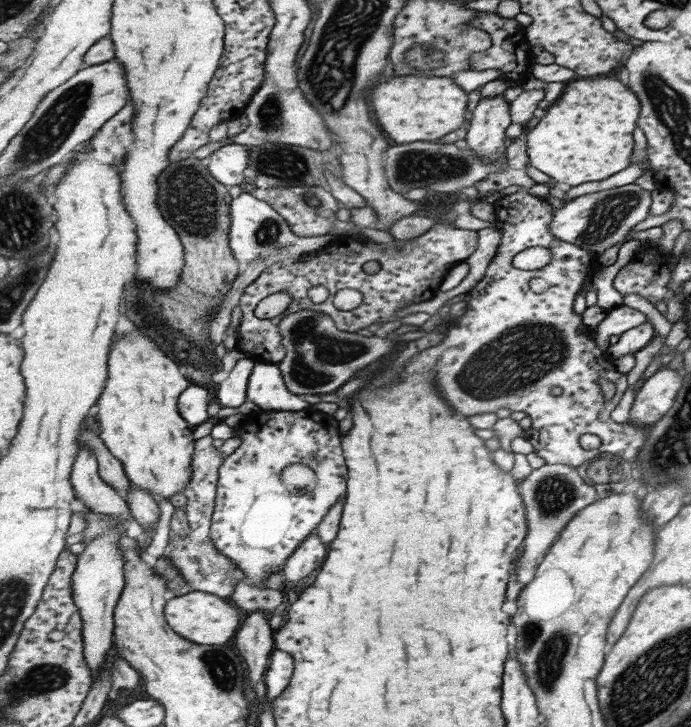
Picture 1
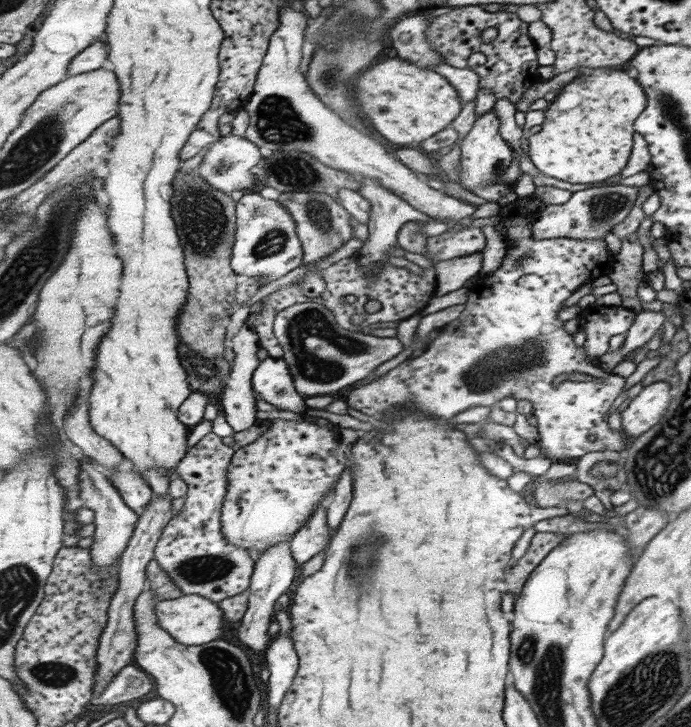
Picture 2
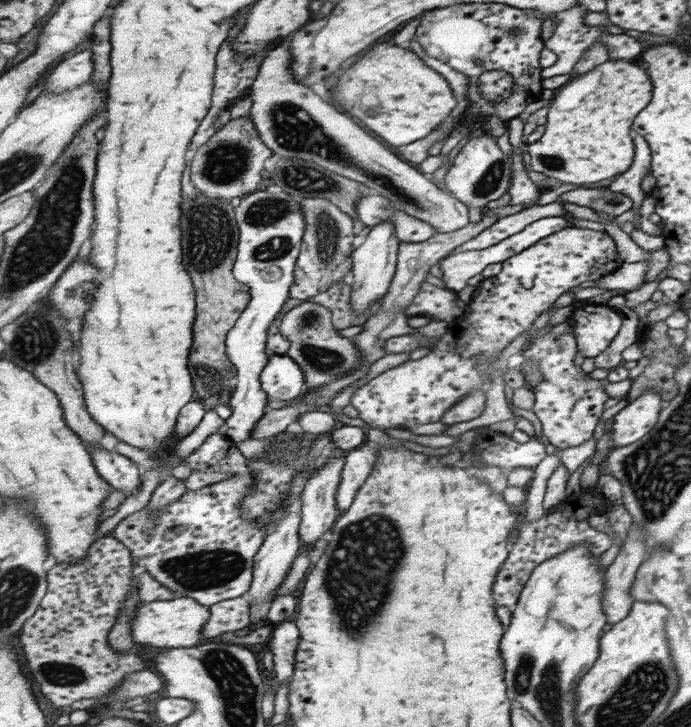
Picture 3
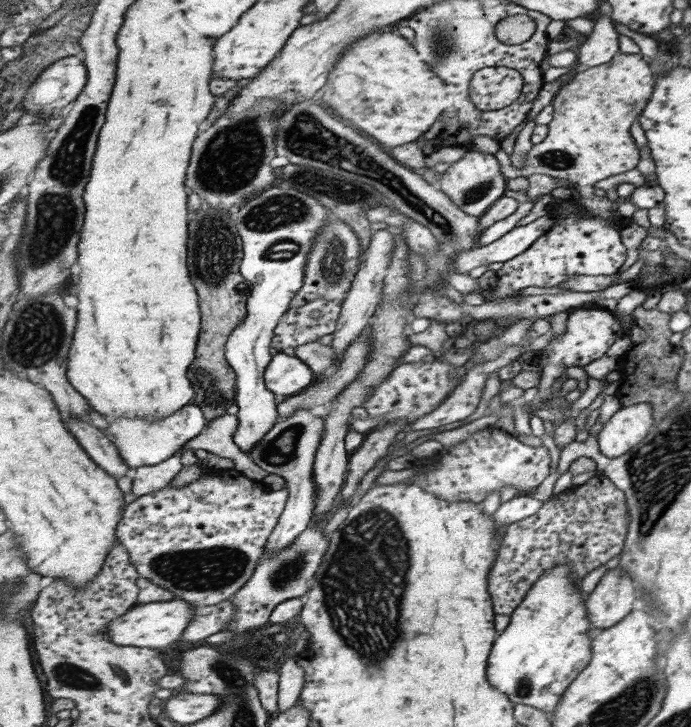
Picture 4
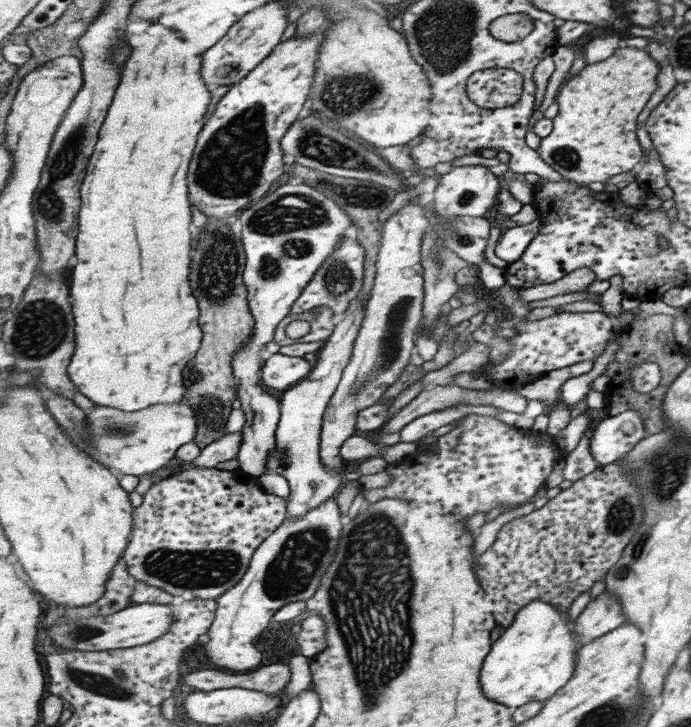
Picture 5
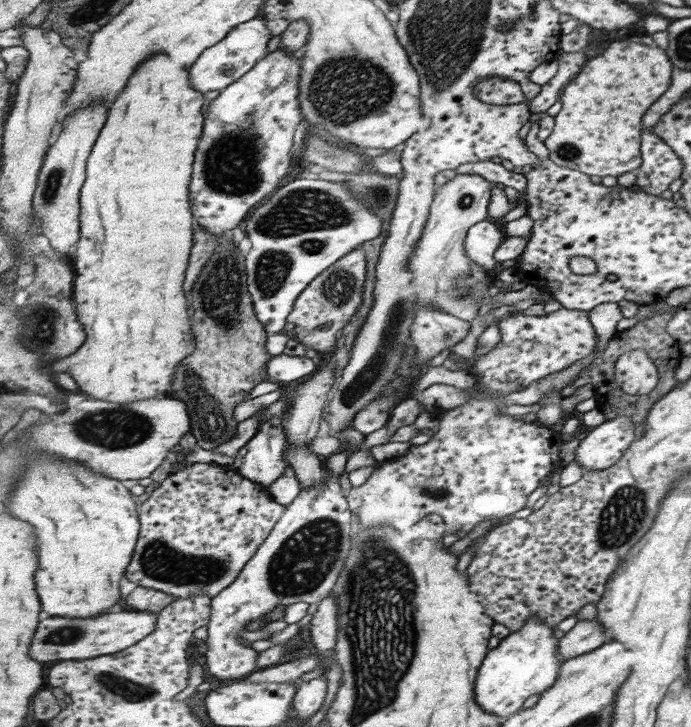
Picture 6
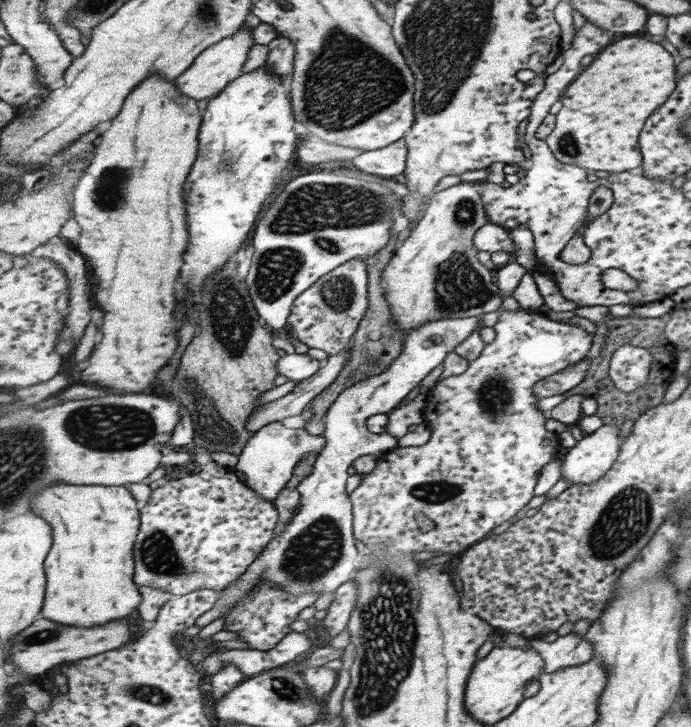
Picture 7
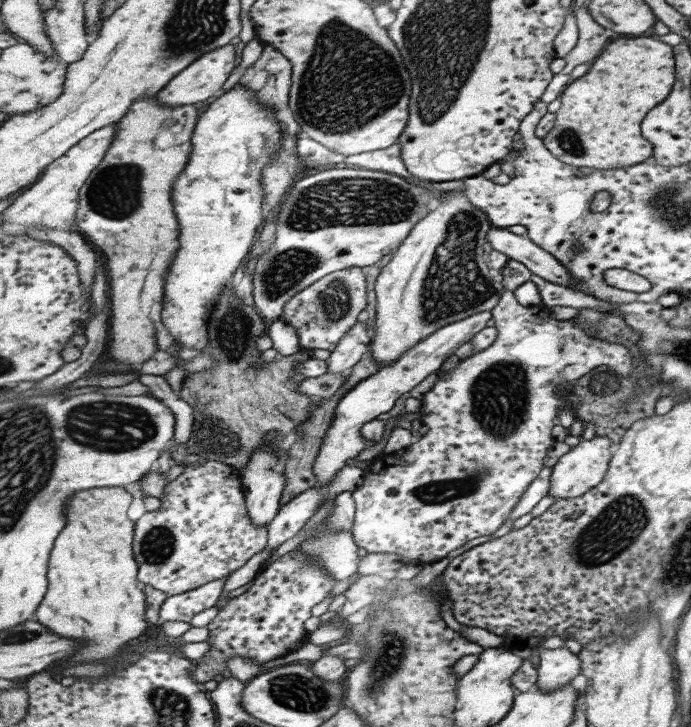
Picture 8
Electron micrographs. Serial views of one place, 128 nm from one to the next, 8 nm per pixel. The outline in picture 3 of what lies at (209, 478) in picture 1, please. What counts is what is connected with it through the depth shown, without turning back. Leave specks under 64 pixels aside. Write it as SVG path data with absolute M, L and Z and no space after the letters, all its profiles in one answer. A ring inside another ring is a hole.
M211 434L205 440L205 444L199 450L195 450L187 461L194 472L223 472L231 474L231 477L201 487L195 492L185 493L171 505L163 507L163 511L157 516L149 514L149 507L130 514L114 528L112 535L124 542L132 551L134 565L141 571L149 572L158 582L175 591L179 597L195 598L197 602L211 608L218 602L247 595L252 589L255 559L264 546L269 534L269 524L273 524L273 521L259 523L257 519L244 516L244 502L251 494L253 474L247 464L248 458L237 444L225 435Z

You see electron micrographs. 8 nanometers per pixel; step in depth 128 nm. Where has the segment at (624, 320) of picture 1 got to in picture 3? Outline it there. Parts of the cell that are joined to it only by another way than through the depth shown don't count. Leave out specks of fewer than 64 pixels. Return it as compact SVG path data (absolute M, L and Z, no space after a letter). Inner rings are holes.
M593 304L575 309L570 322L578 351L584 358L595 358L611 346L623 318L612 307Z

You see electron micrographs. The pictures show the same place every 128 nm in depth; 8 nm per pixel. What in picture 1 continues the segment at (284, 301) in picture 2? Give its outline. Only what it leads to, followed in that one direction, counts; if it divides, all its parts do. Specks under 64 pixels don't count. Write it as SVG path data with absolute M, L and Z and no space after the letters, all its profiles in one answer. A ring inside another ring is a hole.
M437 221L427 234L415 240L395 239L391 246L372 241L365 242L352 233L334 236L331 244L319 250L317 254L309 254L297 260L279 262L267 267L261 276L239 295L236 302L242 311L242 318L237 330L237 348L249 358L253 358L256 363L280 363L287 356L287 350L282 342L281 321L285 320L287 315L303 309L319 309L320 306L309 296L309 291L319 285L329 289L330 298L326 300L323 308L335 319L339 329L356 333L365 328L377 327L380 322L393 322L397 320L397 314L403 308L419 302L427 302L433 296L437 296L437 290L440 290L439 286L443 283L445 275L449 273L449 269L467 260L477 250L477 246L479 246L479 232L457 228L445 221ZM371 260L383 264L381 276L377 274L377 278L385 278L385 280L375 281L374 274L365 273L365 264ZM344 288L360 290L365 294L365 300L359 308L350 311L335 308L332 299L339 290ZM283 290L287 290L295 298L287 310L279 317L257 318L255 309L259 303L267 296Z

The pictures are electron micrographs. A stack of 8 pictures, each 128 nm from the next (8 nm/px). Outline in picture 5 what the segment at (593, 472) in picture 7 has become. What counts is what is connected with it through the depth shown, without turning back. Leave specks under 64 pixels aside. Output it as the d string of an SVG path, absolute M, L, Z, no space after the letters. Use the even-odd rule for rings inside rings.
M626 410L603 418L591 439L591 454L601 466L620 462L648 436L639 410Z

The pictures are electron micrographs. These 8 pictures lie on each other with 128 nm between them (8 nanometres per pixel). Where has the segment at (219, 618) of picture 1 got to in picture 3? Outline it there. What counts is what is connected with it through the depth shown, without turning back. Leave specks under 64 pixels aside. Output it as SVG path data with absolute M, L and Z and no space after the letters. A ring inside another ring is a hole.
M177 597L176 599L161 599L155 602L141 604L136 616L130 623L133 628L133 642L148 644L154 648L191 648L201 644L205 625L208 624L212 612L195 598Z

